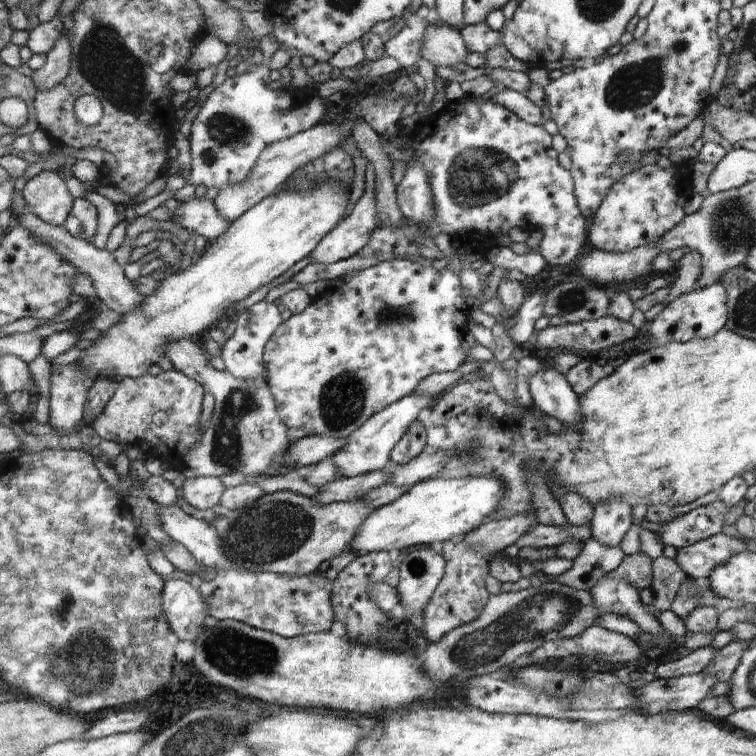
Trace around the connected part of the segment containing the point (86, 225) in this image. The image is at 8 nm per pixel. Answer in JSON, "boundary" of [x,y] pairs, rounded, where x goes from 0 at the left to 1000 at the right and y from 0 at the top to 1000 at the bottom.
{"boundary":[[[107,262],[99,266],[99,274],[94,275],[94,284],[83,300],[94,312],[114,319],[126,312],[128,292],[130,283],[124,270]]]}

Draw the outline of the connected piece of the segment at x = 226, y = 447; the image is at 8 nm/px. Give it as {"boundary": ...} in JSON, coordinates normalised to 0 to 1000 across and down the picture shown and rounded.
{"boundary":[[[249,447],[222,451],[216,458],[217,470],[228,478],[228,484],[233,491],[243,493],[255,503],[262,503],[275,520],[283,522],[283,546],[276,556],[274,571],[269,575],[266,585],[247,602],[243,630],[246,634],[261,631],[292,631],[296,628],[320,627],[320,630],[364,630],[376,628],[377,616],[374,604],[386,593],[386,586],[381,582],[382,563],[372,556],[366,544],[366,532],[352,505],[347,508],[331,507],[303,495],[299,489],[291,492],[276,483],[269,471],[270,455]]]}

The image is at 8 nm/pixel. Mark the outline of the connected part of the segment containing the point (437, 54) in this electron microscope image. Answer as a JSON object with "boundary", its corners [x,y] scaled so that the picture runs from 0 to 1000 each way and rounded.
{"boundary":[[[575,26],[575,32],[565,38],[557,74],[574,89],[612,90],[619,87],[616,82],[620,71],[606,40],[585,26]]]}

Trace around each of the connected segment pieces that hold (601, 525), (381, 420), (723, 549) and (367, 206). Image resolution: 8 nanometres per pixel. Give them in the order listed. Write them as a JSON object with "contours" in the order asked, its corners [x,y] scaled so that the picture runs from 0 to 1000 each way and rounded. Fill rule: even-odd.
{"contours":[[[[811,660],[786,668],[780,694],[782,712],[807,724],[823,721],[828,704],[837,693],[837,671],[824,660]]],[[[546,520],[517,537],[508,540],[485,557],[475,569],[468,571],[454,593],[437,607],[442,608],[451,631],[471,631],[487,624],[505,623],[517,612],[517,599],[529,587],[529,582],[541,571],[544,562],[550,558],[558,541],[565,540],[573,526],[563,520]]],[[[954,705],[897,726],[890,741],[910,765],[937,767],[948,747],[960,745],[968,735],[988,726],[980,713]]],[[[487,216],[484,220],[484,246],[481,249],[481,257],[474,267],[471,267],[470,275],[466,275],[466,280],[460,283],[460,288],[452,291],[444,302],[435,307],[433,312],[429,312],[426,320],[417,329],[413,339],[414,348],[425,348],[426,351],[434,351],[437,348],[444,348],[446,345],[455,345],[466,339],[474,337],[485,325],[491,317],[493,306],[500,303],[499,282],[497,282],[497,226],[495,220]]]]}

